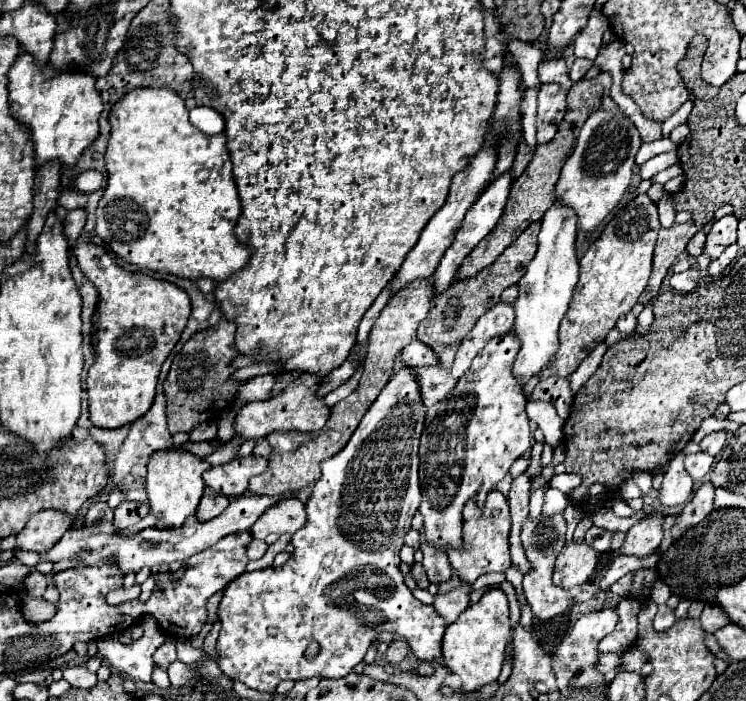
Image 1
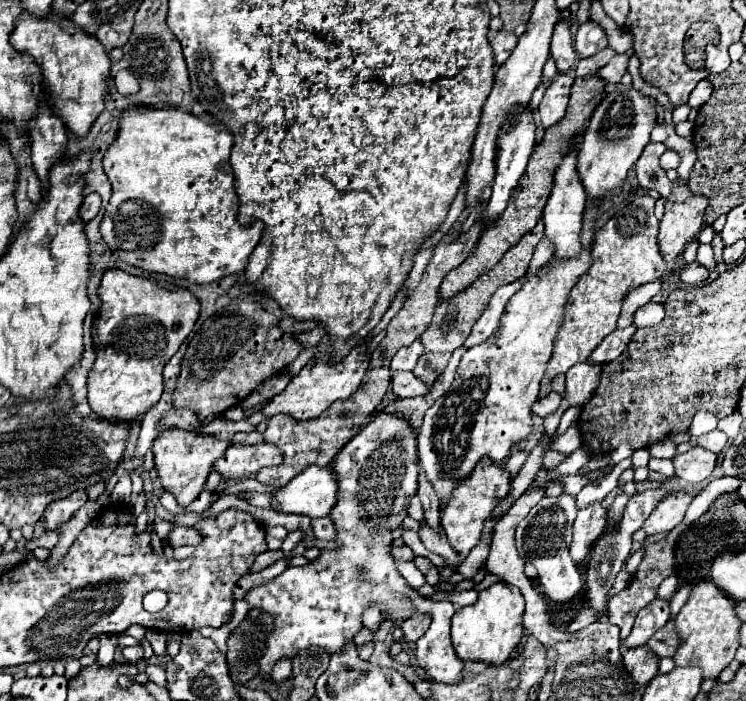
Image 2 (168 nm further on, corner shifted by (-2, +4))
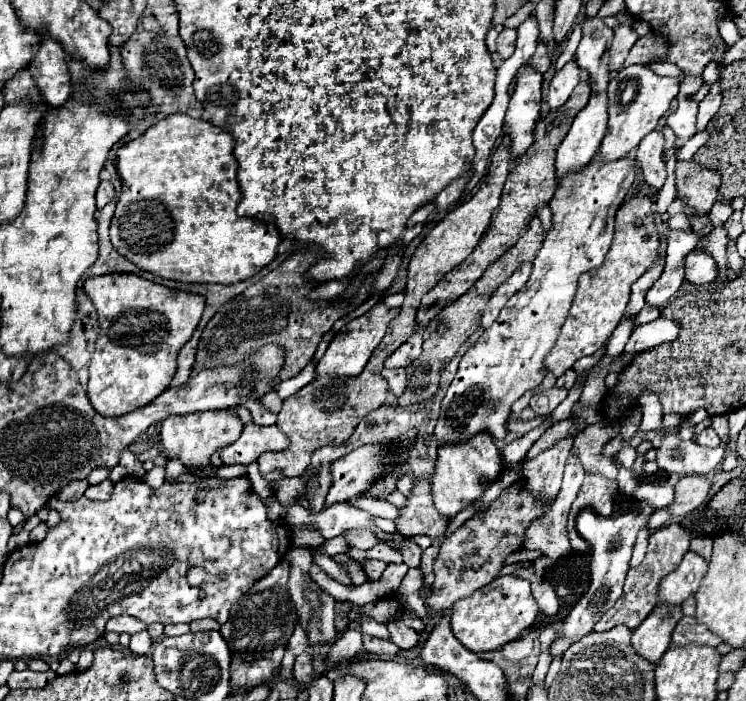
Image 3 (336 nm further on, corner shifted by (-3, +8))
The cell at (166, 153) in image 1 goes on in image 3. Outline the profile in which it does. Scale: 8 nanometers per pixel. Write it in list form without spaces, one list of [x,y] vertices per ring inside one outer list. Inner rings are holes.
[[[188,114],[168,116],[150,126],[140,138],[118,148],[116,168],[124,184],[110,224],[110,240],[116,252],[160,278],[198,284],[234,284],[272,262],[280,244],[278,228],[258,218],[236,216],[240,188],[236,182],[238,162],[232,150],[234,138],[230,132]]]

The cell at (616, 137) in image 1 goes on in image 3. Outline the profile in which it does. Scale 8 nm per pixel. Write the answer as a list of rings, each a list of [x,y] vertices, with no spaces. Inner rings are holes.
[[[634,64],[618,70],[608,84],[608,130],[602,138],[598,156],[602,162],[614,162],[626,158],[638,148],[638,142],[658,126],[660,116],[670,108],[680,88],[678,78],[664,78],[654,74],[648,66]]]

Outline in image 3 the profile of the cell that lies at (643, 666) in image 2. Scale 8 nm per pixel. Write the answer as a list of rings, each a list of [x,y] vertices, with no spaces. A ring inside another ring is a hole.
[[[680,606],[654,608],[650,616],[632,632],[634,650],[648,662],[656,664],[670,648],[670,634],[680,618],[682,618]]]

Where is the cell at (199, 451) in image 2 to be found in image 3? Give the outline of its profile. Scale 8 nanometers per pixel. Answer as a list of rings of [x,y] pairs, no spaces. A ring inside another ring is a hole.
[[[194,412],[186,416],[168,416],[160,424],[160,444],[162,450],[168,454],[168,460],[180,460],[190,472],[202,472],[208,466],[210,456],[236,442],[240,432],[242,422],[234,412]]]

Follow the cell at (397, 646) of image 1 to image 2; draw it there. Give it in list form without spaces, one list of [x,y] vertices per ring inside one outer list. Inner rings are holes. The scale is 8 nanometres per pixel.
[[[415,614],[411,618],[407,618],[403,624],[401,624],[401,630],[403,630],[403,636],[405,636],[405,642],[417,642],[429,628],[431,624],[431,616],[429,614]]]

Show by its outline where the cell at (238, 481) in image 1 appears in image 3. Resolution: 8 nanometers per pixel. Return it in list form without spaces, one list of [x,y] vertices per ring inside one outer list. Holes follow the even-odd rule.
[[[246,424],[240,438],[220,450],[220,458],[224,464],[252,464],[264,452],[280,452],[288,446],[288,438],[278,426],[258,426]]]

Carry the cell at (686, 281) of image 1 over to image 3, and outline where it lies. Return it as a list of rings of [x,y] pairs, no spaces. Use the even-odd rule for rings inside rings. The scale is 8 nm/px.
[[[696,252],[696,254],[688,254],[686,258],[686,280],[692,284],[710,284],[714,282],[718,276],[718,268],[714,258],[710,258],[708,254]]]

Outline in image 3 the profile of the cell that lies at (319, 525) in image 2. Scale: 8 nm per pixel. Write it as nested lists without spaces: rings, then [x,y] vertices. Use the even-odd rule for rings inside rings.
[[[344,530],[342,536],[348,540],[348,544],[352,548],[360,548],[360,550],[370,550],[374,544],[378,544],[380,540],[374,536],[372,530]]]

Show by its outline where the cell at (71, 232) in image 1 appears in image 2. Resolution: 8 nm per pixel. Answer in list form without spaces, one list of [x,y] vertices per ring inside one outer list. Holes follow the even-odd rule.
[[[91,192],[91,194],[85,196],[79,212],[81,212],[83,222],[89,222],[89,220],[93,220],[97,216],[99,210],[101,210],[101,196],[97,192]]]

